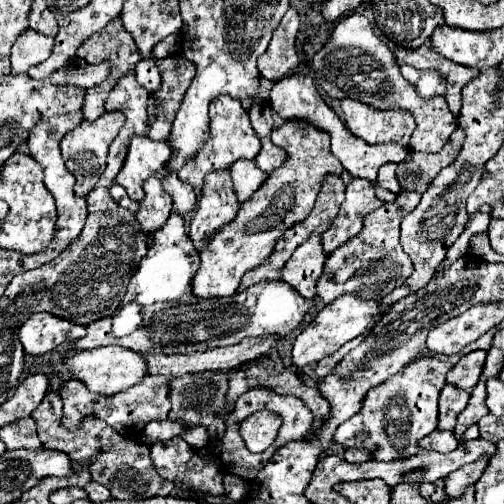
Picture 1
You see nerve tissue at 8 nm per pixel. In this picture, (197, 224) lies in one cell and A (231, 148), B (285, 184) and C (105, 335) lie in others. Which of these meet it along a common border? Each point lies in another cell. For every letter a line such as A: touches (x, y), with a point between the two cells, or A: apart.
A: touches (207, 175)
B: touches (219, 229)
C: touches (190, 238)

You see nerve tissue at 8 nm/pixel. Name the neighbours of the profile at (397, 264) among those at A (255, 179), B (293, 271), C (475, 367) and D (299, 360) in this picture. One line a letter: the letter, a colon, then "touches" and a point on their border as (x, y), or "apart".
A: apart
B: touches (324, 263)
C: apart
D: touches (361, 296)

